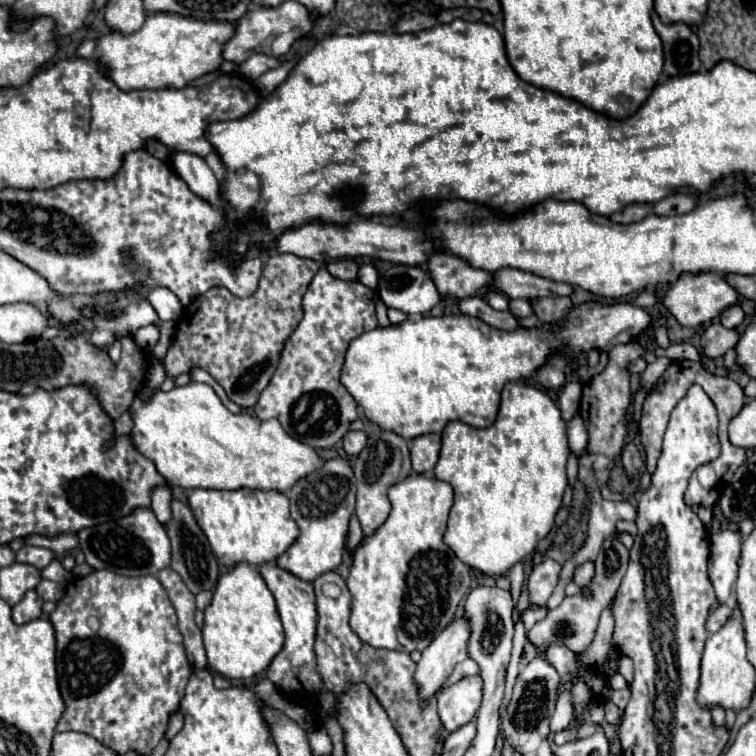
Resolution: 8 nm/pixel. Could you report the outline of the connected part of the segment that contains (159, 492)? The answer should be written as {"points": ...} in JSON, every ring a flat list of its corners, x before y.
{"points":[[157,486,151,490,151,510,155,512,155,516,159,518,161,524,165,524,171,518,171,486]]}

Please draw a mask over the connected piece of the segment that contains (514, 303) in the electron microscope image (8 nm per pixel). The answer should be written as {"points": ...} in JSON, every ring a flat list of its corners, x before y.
{"points":[[511,300,509,302,509,312,515,316,515,318,527,318,533,310,529,306,527,300]]}

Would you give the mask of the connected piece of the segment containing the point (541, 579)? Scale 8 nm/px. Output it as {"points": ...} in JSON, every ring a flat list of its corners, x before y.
{"points":[[545,558,545,560,541,560,539,564,533,566,533,570,529,574,529,582,527,582,529,600,533,604,543,606,549,600,553,588,557,586,559,570,561,570,561,566,551,558]]}

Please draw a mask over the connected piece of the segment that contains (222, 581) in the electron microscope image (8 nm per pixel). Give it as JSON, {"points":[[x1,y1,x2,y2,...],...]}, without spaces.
{"points":[[241,562,219,576,213,600,205,608,201,632,211,670,223,674,229,680,245,682,261,676,267,670,273,656,281,650,285,636,275,598,257,568]]}

